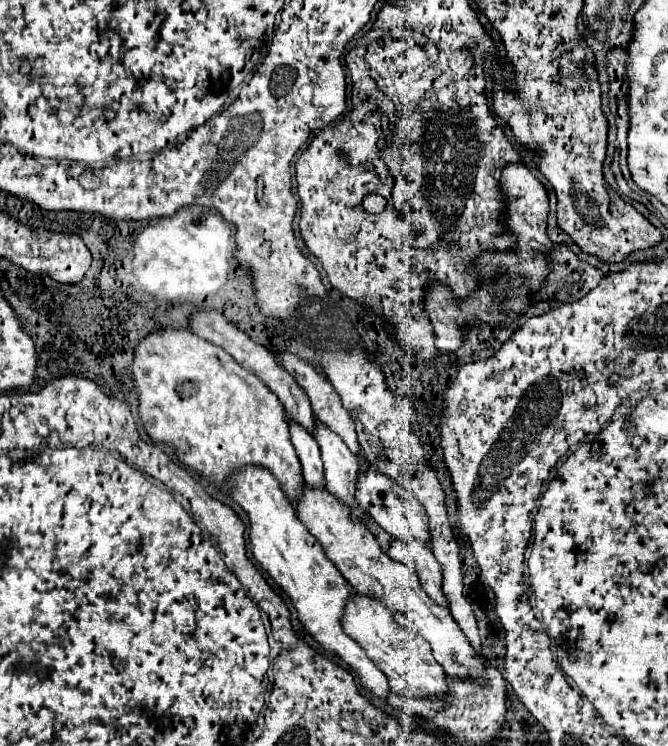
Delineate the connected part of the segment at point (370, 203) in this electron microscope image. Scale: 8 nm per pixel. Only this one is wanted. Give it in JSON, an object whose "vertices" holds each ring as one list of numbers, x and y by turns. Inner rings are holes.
{"vertices":[[366,194,364,210,368,210,368,212,382,212,384,210,384,198,378,196,378,194]]}

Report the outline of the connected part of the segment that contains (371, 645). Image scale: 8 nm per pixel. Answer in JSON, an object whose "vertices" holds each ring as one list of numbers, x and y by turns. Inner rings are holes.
{"vertices":[[352,592,350,606,346,606,346,614,344,614,344,630,354,640,358,640,364,646,366,654,374,660,374,664,380,666,394,694,402,694,406,698,418,698,418,700,436,700,448,696,446,672,434,660,430,644,418,632,398,626,392,614,372,598,364,598]]}

